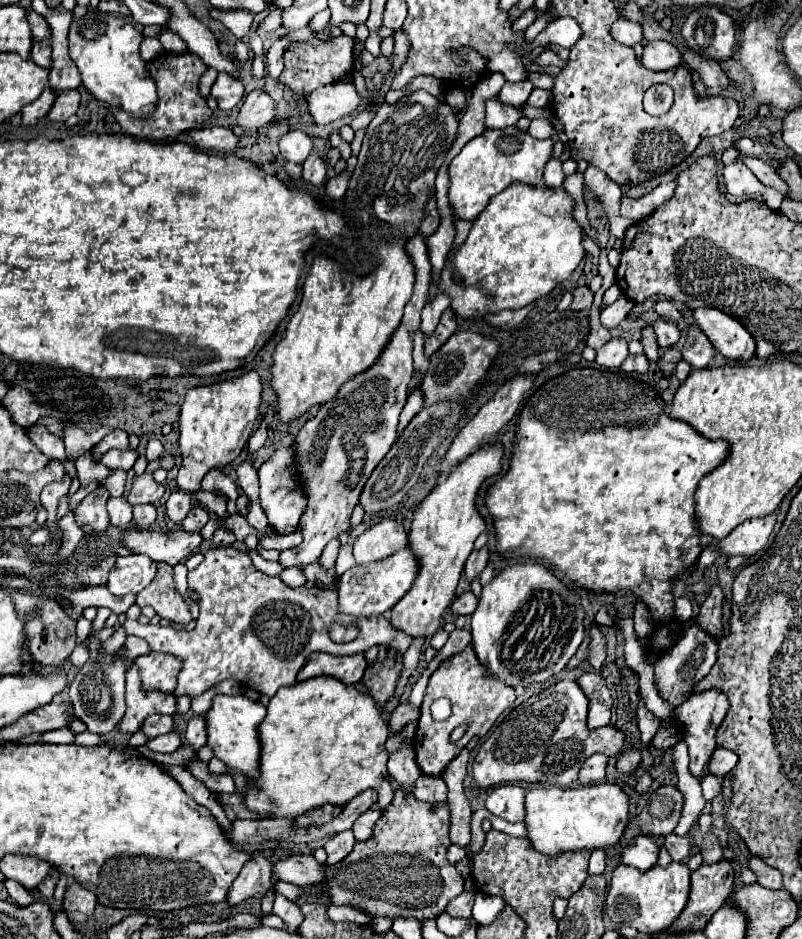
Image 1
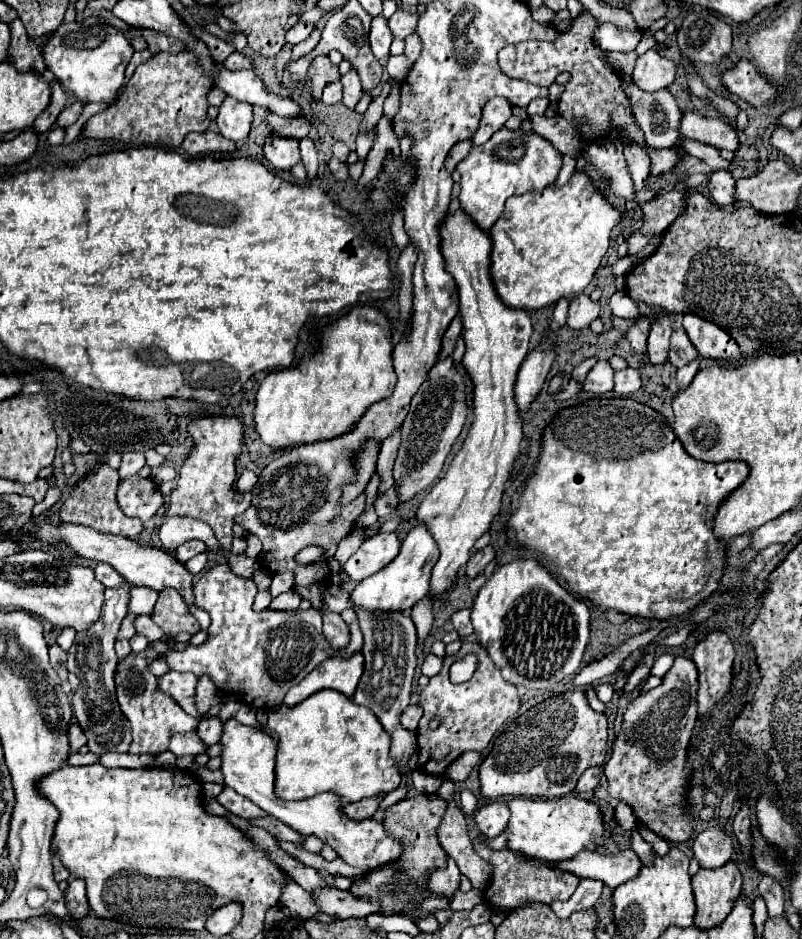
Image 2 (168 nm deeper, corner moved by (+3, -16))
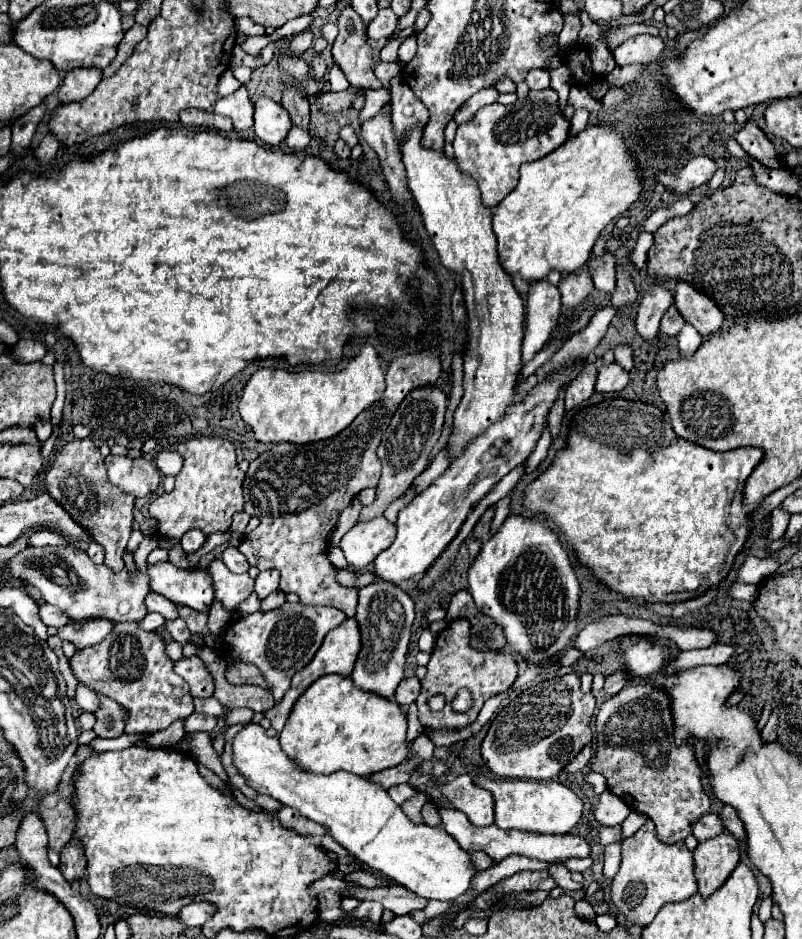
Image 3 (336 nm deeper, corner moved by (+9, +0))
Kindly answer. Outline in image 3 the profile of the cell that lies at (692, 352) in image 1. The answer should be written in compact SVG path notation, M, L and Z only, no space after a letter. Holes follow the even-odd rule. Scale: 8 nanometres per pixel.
M671 306L671 308L665 312L663 320L661 320L661 334L665 334L665 336L677 336L683 326L685 326L683 316L679 314L679 310L677 310L675 306Z

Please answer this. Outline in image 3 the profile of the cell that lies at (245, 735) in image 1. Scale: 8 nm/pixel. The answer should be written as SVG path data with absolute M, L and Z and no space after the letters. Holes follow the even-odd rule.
M247 724L233 738L233 762L235 762L237 770L245 776L247 784L257 794L267 794L267 796L279 800L281 804L299 810L309 820L323 824L325 828L331 830L331 836L345 850L349 850L349 854L353 854L359 862L389 876L395 884L409 888L417 896L427 898L427 900L451 902L451 900L463 896L467 890L471 890L471 878L479 872L471 862L471 854L465 852L457 844L457 840L453 840L441 826L431 828L427 824L411 822L403 814L401 806L393 804L387 790L379 788L379 784L375 784L373 780L363 778L363 776L353 776L353 774L341 772L341 770L327 774L327 776L305 772L303 768L297 768L297 764L293 764L293 760L289 760L289 756L285 756L285 752L279 746L279 740L269 738L267 732L259 724Z

